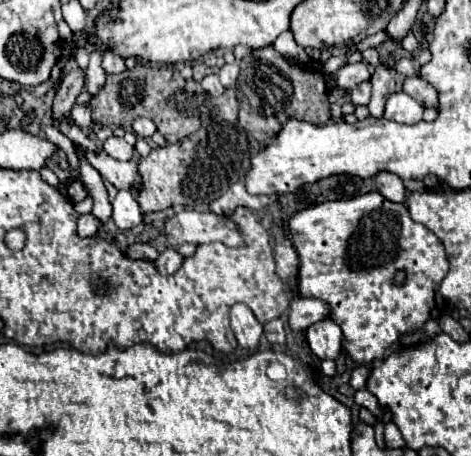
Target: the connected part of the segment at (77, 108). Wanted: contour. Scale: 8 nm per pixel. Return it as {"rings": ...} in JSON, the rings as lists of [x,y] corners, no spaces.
{"rings":[[[91,102],[87,104],[75,104],[71,110],[71,118],[79,128],[91,128],[93,118],[91,118]]]}

